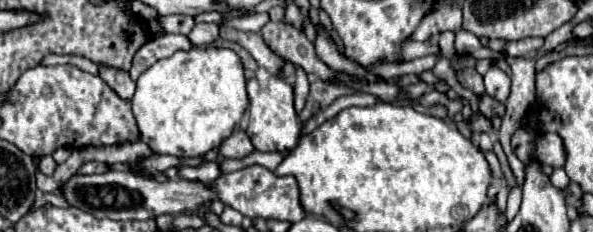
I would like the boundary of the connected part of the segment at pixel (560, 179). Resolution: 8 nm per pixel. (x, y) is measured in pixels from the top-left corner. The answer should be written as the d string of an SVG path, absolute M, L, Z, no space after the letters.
M555 168L553 170L553 174L549 176L549 182L555 186L555 188L559 188L559 190L565 190L567 186L569 186L569 178L567 178L567 174L565 174L565 170L563 168Z

